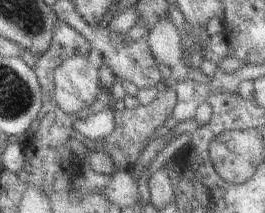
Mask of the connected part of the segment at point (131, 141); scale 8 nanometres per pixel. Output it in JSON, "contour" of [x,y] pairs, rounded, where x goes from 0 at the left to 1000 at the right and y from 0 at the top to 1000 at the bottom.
{"contour":[[[634,404],[619,418],[596,427],[585,469],[574,469],[566,484],[528,488],[513,507],[472,507],[430,526],[426,620],[411,638],[381,653],[374,671],[389,700],[381,714],[396,714],[419,732],[434,770],[434,798],[479,798],[509,779],[509,761],[517,761],[547,685],[555,685],[585,634],[608,620],[608,596],[642,545],[660,479],[668,479],[668,427],[660,408],[645,413],[645,404]]]}

